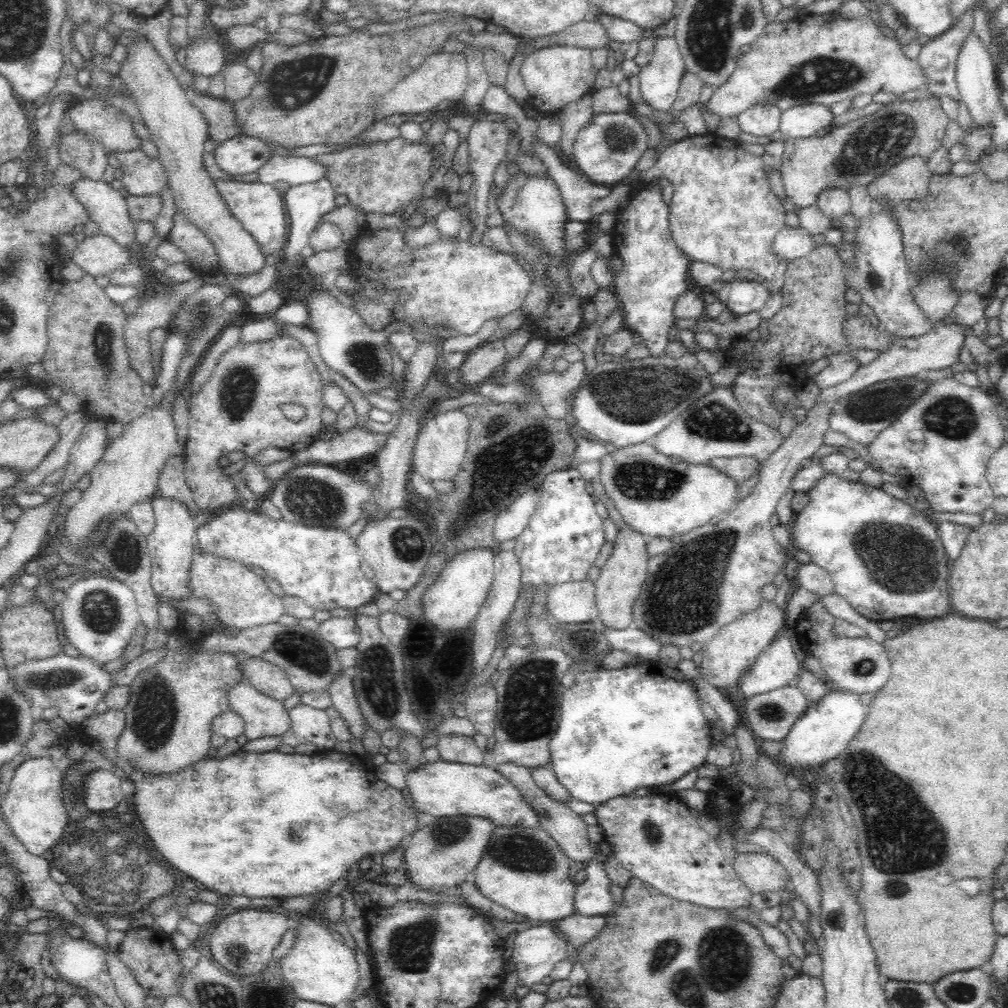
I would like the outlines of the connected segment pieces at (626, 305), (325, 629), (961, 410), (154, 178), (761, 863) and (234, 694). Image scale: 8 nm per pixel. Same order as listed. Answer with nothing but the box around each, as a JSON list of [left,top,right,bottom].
[[613,181,691,358],[318,617,359,650],[866,377,1004,515],[114,149,168,196],[732,852,790,895],[226,679,290,741]]

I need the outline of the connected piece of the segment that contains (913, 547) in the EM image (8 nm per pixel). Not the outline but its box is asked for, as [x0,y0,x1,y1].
[789,474,951,622]

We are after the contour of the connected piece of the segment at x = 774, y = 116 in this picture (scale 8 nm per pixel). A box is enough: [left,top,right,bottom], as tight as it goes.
[737,105,782,137]

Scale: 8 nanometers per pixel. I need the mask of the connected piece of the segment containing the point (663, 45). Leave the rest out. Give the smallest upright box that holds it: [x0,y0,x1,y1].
[637,36,685,114]

